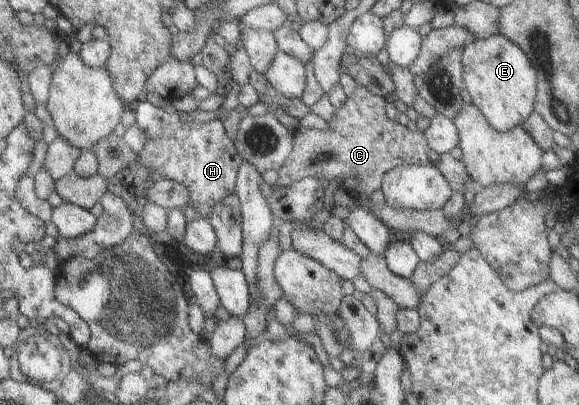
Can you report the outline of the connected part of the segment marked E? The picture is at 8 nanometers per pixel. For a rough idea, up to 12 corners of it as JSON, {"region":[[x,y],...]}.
{"region":[[501,33],[462,51],[464,89],[498,132],[534,112],[537,72]]}

